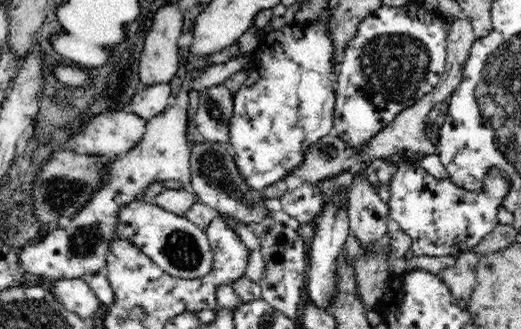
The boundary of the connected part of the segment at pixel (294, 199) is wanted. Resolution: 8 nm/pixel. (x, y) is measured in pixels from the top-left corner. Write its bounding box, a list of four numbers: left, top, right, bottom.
[280,184,323,223]

